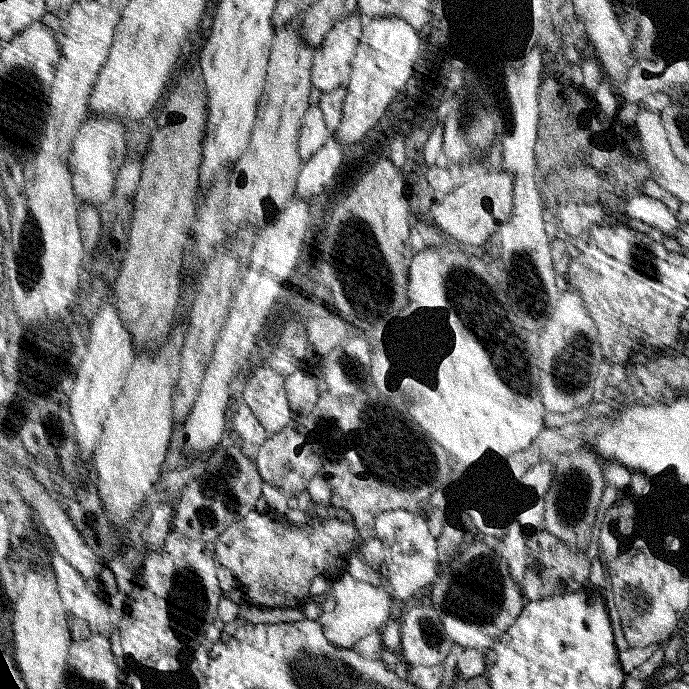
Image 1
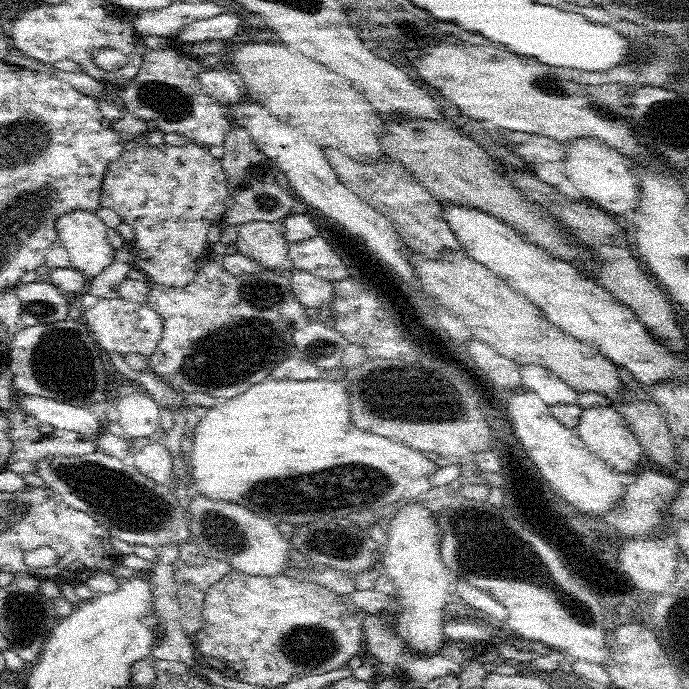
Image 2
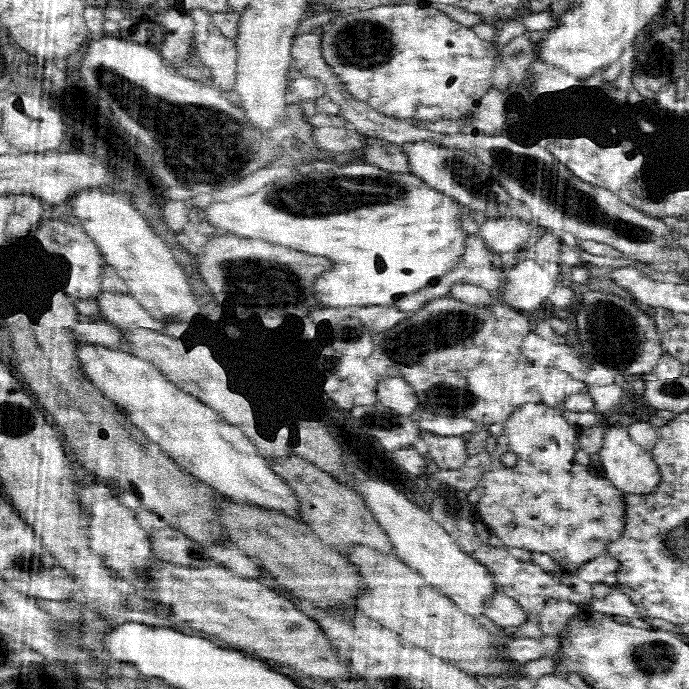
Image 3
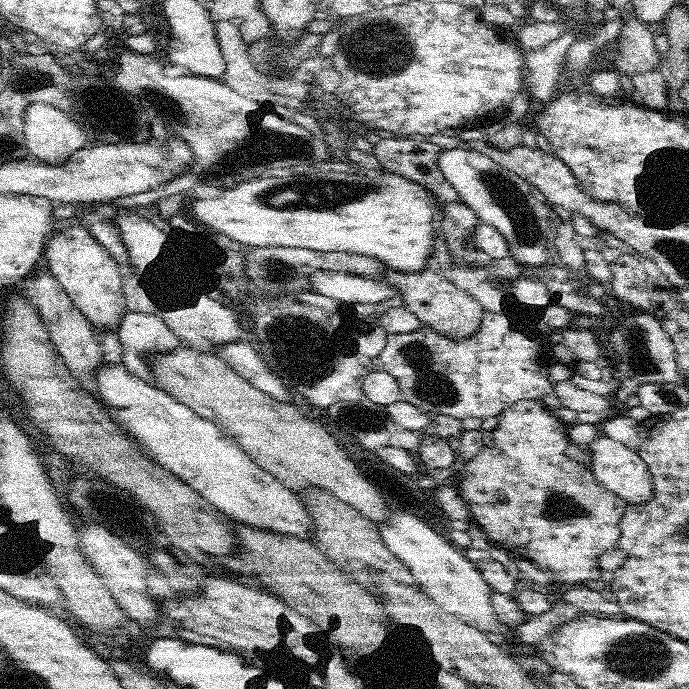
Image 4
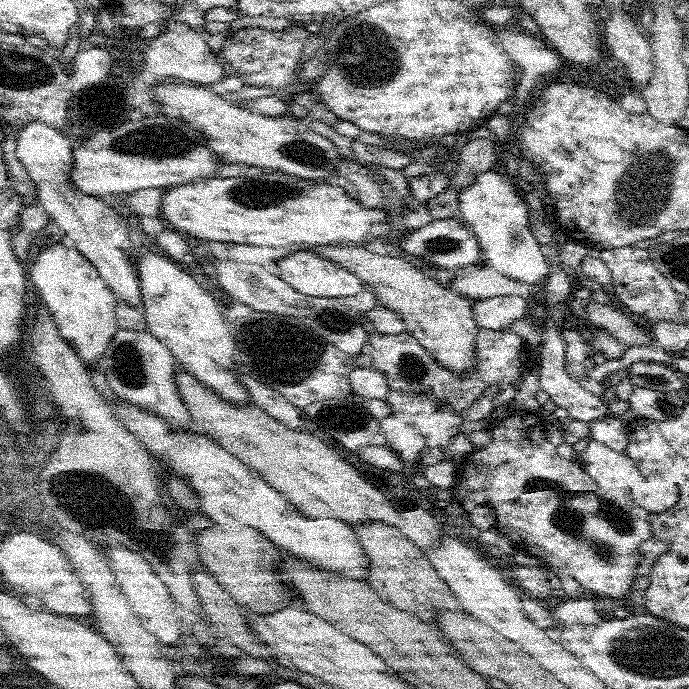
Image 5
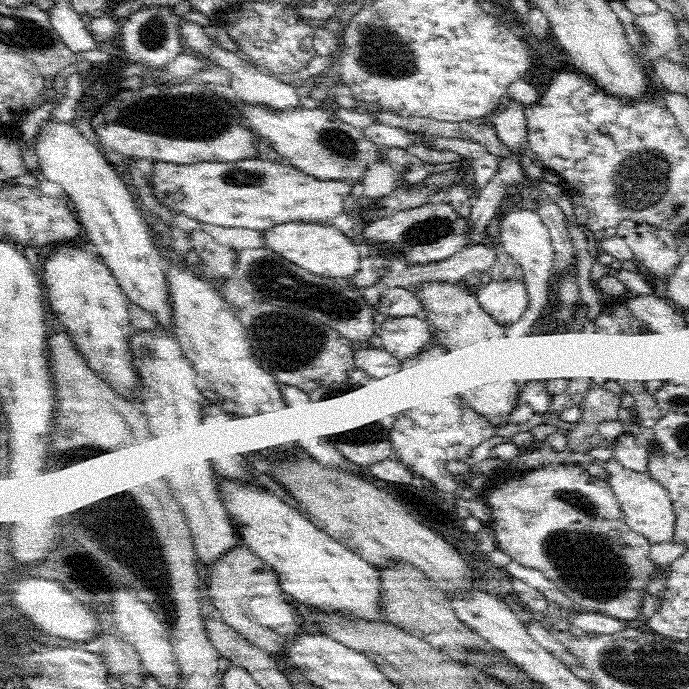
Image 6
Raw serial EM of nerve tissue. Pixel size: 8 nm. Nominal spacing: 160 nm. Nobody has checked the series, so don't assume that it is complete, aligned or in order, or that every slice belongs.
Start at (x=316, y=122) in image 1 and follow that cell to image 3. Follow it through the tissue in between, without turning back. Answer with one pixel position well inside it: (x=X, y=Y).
(x=122, y=310)

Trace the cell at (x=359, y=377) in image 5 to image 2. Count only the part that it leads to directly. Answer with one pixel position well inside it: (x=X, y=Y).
(x=312, y=292)

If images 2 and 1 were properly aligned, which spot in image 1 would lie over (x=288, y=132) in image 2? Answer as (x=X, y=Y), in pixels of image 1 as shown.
(x=171, y=479)

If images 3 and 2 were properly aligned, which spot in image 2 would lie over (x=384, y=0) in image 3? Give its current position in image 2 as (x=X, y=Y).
(x=293, y=688)

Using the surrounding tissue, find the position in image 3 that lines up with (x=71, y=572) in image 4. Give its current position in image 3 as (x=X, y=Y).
(x=88, y=573)

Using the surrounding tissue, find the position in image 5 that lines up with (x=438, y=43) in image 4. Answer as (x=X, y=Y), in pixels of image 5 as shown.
(x=424, y=44)

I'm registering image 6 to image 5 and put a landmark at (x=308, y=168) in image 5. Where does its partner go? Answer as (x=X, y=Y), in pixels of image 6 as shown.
(x=320, y=155)

